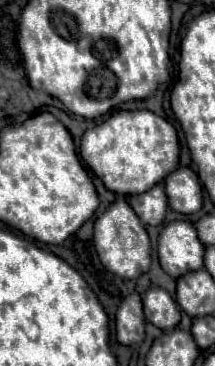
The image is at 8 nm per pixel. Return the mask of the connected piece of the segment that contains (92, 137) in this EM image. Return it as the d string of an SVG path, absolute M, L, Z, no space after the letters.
M120 110L82 136L80 154L90 170L116 194L140 194L178 168L178 136L170 122L150 110Z

